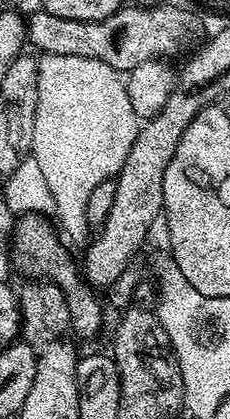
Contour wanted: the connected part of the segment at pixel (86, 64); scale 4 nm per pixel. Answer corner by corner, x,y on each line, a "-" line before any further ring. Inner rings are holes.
47,53
38,58
37,65
37,109
29,155
37,159
53,194
53,217
62,236
72,246
83,247
93,237
93,227
85,219
89,195
101,183
118,176
139,134
141,121
129,102
122,74
107,63

